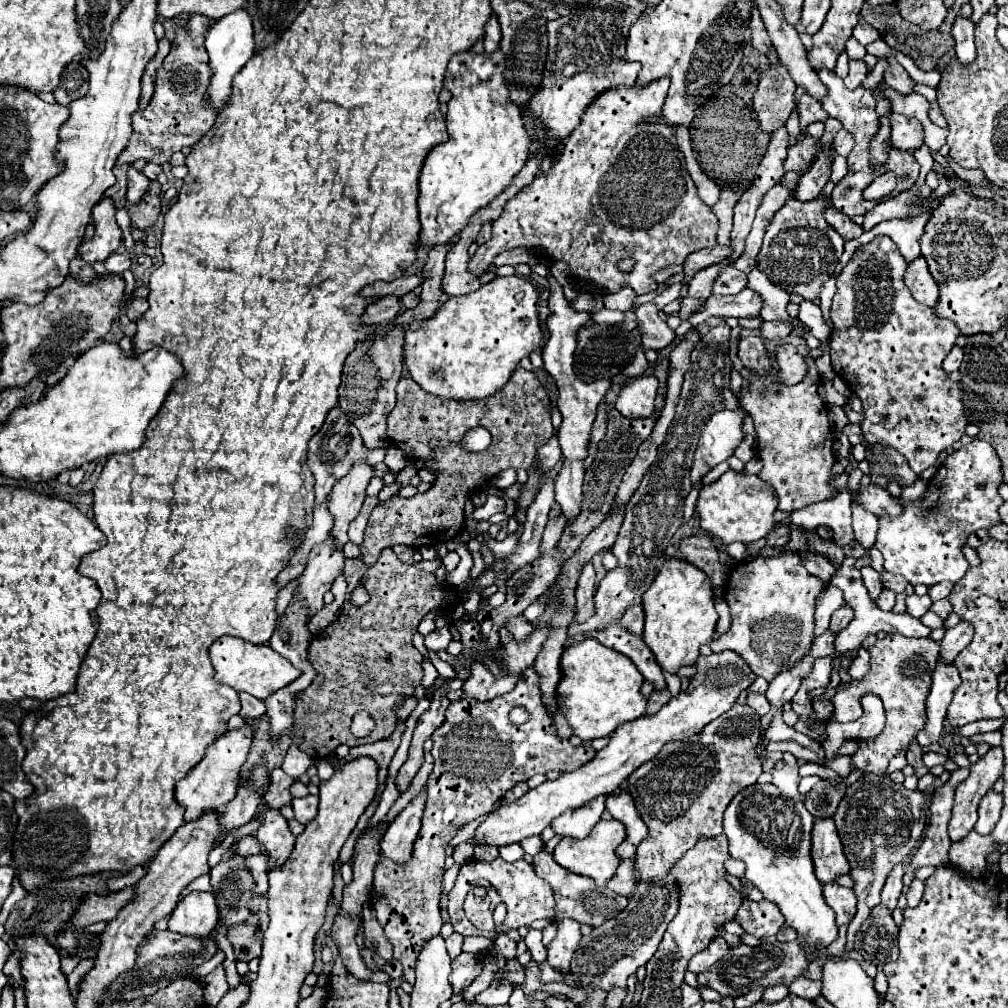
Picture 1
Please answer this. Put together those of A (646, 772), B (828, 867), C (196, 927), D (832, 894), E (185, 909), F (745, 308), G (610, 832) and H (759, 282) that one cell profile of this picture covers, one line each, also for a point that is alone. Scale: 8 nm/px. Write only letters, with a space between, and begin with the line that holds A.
A
B
C E
D
F
G
H

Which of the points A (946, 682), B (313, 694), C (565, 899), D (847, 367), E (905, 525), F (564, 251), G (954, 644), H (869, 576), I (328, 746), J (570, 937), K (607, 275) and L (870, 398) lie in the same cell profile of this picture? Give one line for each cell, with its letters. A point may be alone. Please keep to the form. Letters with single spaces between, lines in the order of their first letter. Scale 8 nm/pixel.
A
B I
C
D L
E
F K
G
H
J

